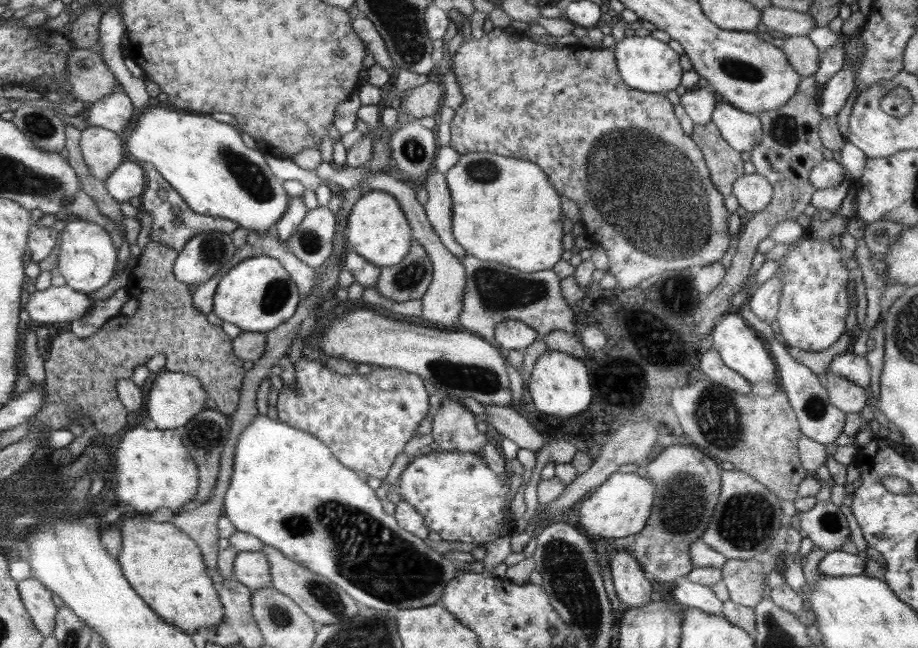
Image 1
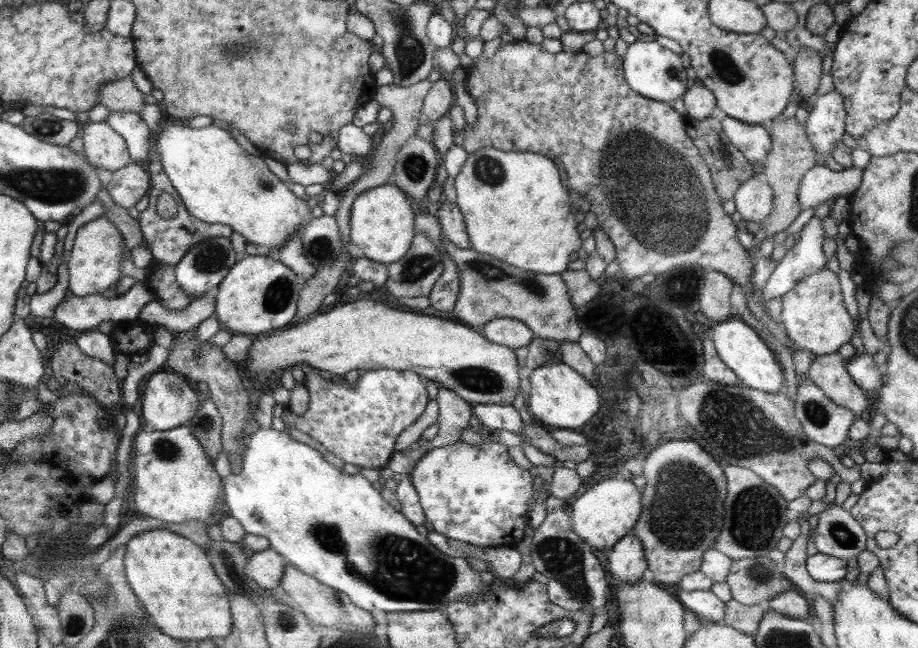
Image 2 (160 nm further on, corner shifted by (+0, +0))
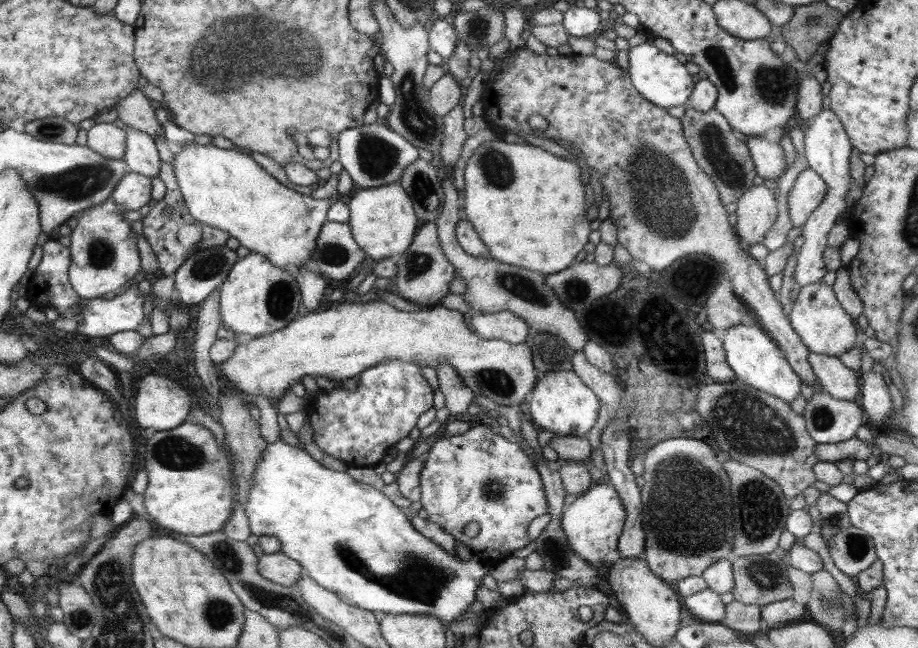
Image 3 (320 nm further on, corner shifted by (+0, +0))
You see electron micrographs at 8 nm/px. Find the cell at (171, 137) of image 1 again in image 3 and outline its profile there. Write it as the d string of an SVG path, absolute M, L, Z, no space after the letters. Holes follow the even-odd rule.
M199 137L196 142L188 143L175 148L176 155L172 165L189 213L203 226L208 225L210 229L216 227L227 232L244 248L265 256L278 268L299 268L307 265L309 256L314 252L320 229L327 221L331 198L316 199L290 190L268 174L267 170L262 169L251 156L241 153L240 150L216 148Z

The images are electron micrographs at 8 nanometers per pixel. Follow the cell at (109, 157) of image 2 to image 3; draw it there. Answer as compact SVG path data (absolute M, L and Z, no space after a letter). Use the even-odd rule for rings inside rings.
M90 122L87 145L100 156L120 160L125 155L126 133L114 123Z

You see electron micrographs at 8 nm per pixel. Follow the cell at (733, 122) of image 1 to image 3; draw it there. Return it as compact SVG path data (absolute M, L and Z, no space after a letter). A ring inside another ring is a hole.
M764 136L748 137L749 151L755 171L764 180L776 181L785 172L786 159L778 143L768 142Z

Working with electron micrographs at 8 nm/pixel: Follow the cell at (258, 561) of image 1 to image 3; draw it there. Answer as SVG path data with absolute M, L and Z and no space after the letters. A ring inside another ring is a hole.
M281 551L272 554L264 553L259 558L257 569L266 580L285 587L296 585L304 575L300 564Z

